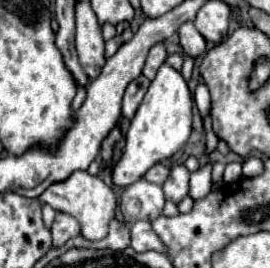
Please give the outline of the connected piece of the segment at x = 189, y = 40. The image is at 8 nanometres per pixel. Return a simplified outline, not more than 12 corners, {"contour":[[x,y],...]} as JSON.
{"contour":[[191,21],[181,25],[179,41],[185,55],[205,53],[205,39]]}

